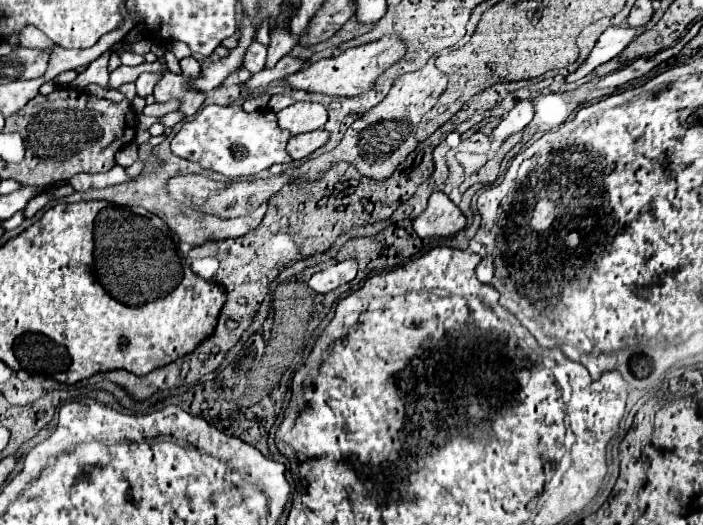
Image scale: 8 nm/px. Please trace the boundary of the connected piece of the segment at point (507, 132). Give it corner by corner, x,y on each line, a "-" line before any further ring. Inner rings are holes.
526,100
526,102
520,102
514,110
510,110
510,116
506,116
490,134
490,142
504,142
506,138
510,138
512,134
516,132
522,132
530,120
534,116
534,110
532,110
532,102

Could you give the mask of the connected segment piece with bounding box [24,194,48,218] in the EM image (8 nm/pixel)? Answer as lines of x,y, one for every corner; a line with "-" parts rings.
40,194
40,196
32,198
32,200
28,202
28,206
24,208
24,216
26,216
26,218
32,218
32,216
34,216
38,210
42,210
46,204
48,204
48,194

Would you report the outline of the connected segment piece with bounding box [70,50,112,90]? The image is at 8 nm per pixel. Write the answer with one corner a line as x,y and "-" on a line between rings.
106,50
100,58
96,58
84,72
78,74
78,78
74,82
70,82
70,86
78,88
78,90
84,90
88,84
98,84
102,88
110,88
108,86
108,58
110,58
112,50

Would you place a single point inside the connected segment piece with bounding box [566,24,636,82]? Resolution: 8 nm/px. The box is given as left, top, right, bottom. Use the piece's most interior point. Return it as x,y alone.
615,38

